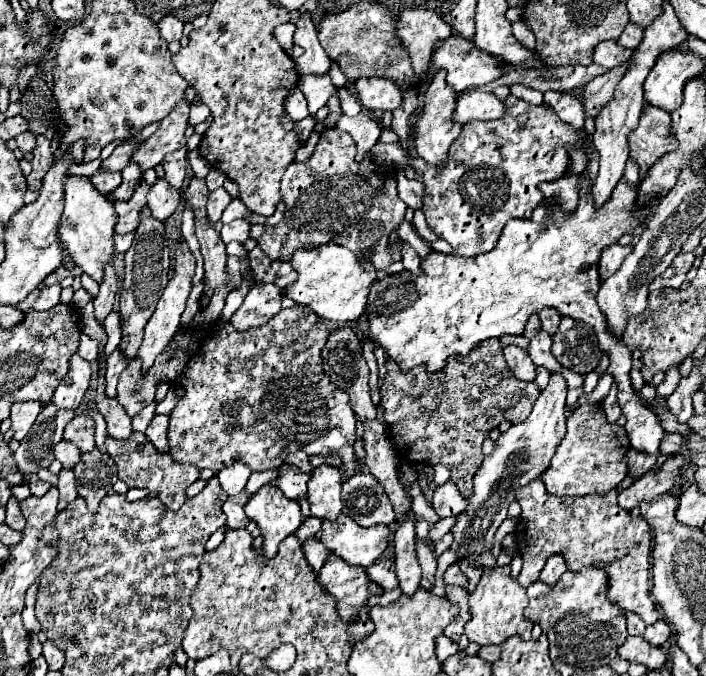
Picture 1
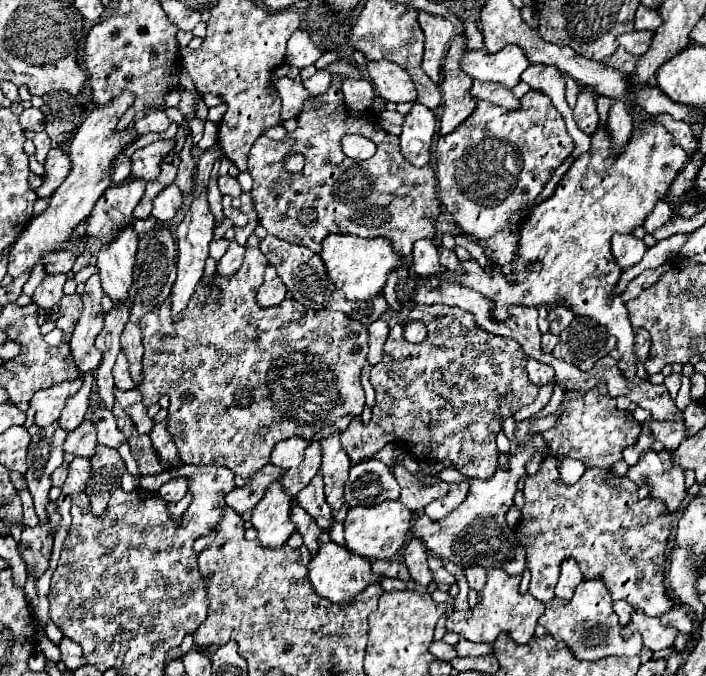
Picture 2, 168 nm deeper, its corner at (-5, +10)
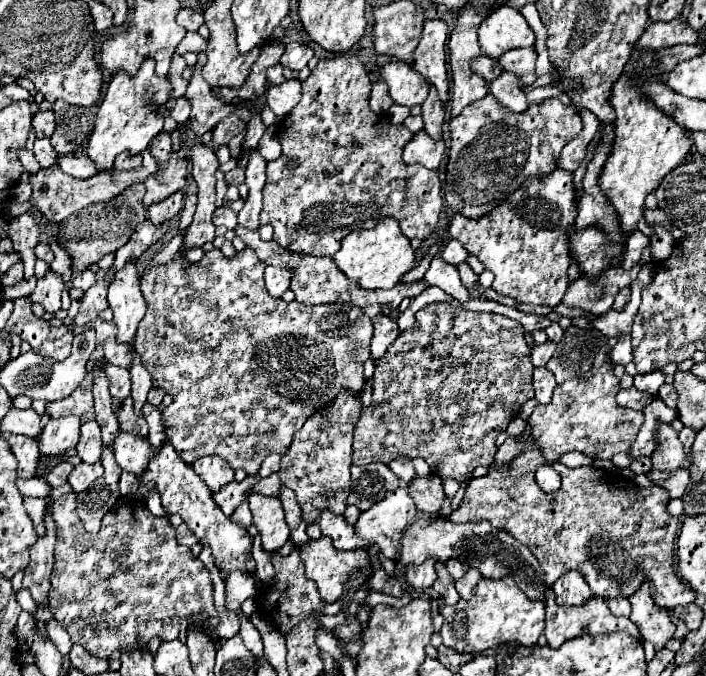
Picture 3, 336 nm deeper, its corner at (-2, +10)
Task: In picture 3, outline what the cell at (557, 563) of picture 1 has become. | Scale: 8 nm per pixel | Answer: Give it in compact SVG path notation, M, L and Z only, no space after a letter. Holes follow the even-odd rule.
M577 570L563 574L553 584L553 592L555 592L555 602L559 606L583 606L583 602L587 602L593 596L585 578Z

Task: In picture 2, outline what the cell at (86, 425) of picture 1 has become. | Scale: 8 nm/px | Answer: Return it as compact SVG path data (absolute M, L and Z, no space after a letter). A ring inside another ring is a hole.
M106 406L94 408L90 412L90 422L94 422L94 428L96 428L96 434L98 434L98 444L118 448L126 440L124 434L116 426L114 414Z

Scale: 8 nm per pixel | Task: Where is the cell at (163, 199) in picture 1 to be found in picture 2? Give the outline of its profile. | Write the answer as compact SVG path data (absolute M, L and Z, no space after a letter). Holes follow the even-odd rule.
M176 184L166 186L166 190L162 190L156 198L154 198L154 208L152 208L152 216L166 222L170 218L174 218L174 214L178 212L178 208L182 206L182 192L178 190Z

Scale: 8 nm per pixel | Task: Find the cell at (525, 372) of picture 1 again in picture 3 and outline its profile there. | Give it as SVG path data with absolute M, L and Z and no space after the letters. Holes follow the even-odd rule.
M535 368L535 372L533 372L533 388L535 388L535 400L539 404L551 402L551 394L553 394L555 386L557 386L555 376L547 368Z

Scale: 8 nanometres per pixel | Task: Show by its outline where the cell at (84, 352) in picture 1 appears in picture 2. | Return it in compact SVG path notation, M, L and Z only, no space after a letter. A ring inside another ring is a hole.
M96 272L85 283L85 289L81 295L83 301L82 316L76 322L76 328L74 328L72 340L70 340L74 362L76 362L80 372L96 370L98 362L102 358L102 352L94 346L96 336L104 328L105 314L101 306L102 296L100 276Z

